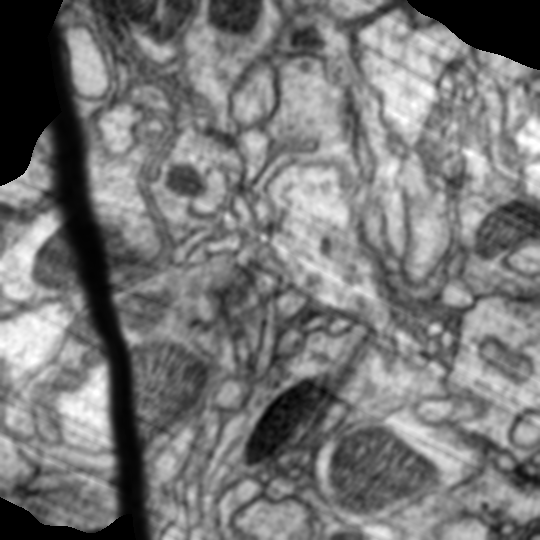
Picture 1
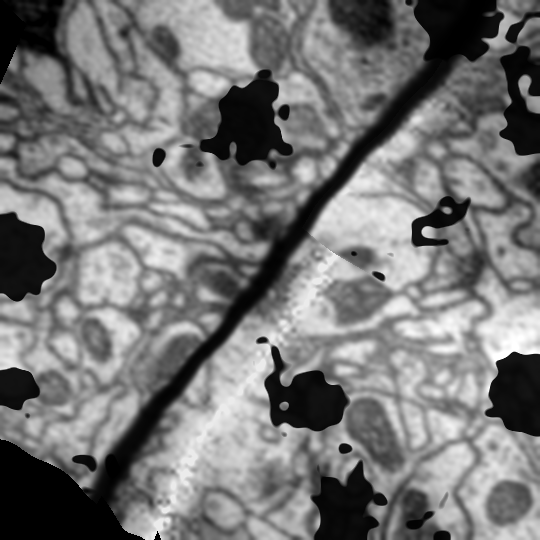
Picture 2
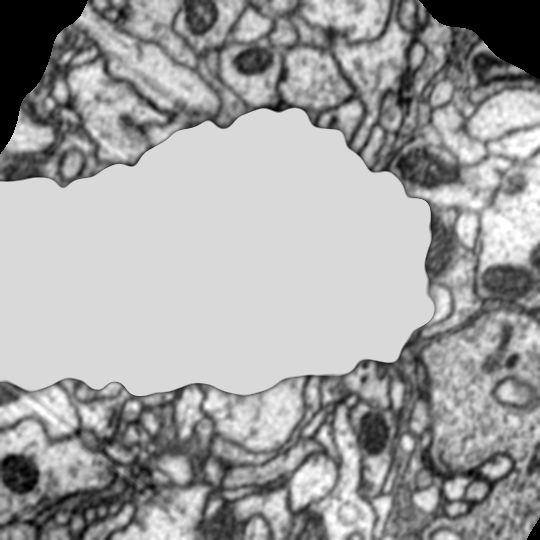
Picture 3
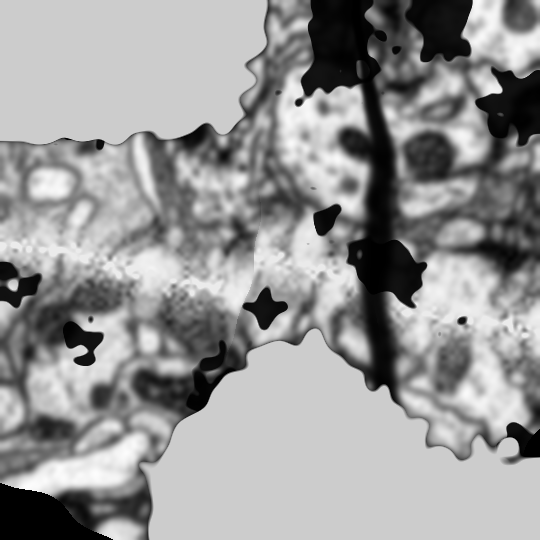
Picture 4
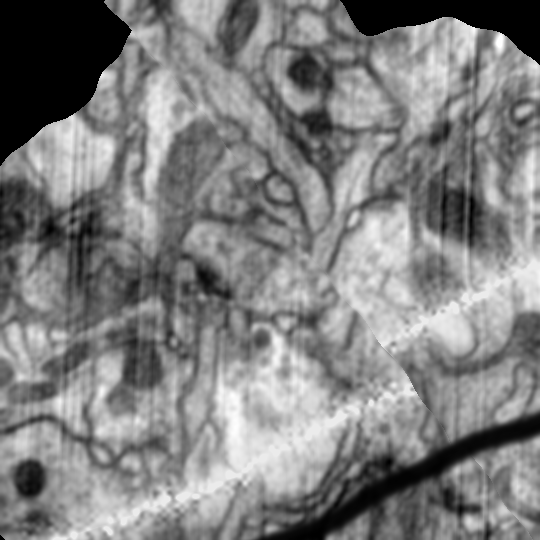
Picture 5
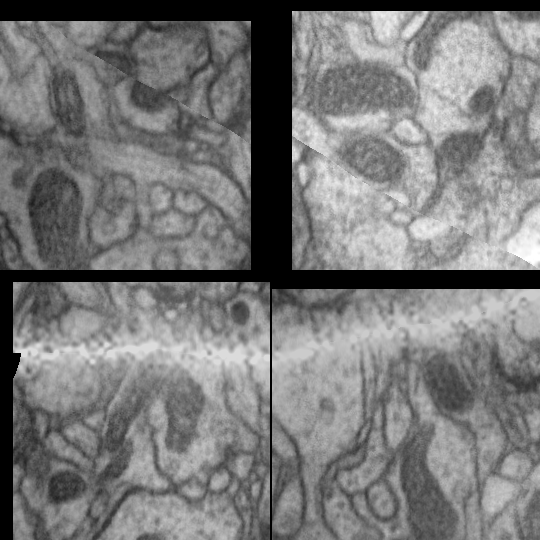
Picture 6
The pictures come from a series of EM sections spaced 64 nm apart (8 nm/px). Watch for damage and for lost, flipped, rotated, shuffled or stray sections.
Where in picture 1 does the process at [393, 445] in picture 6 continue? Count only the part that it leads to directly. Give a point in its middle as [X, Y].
[252, 100]

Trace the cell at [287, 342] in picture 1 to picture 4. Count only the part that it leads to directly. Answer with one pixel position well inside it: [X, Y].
[340, 231]

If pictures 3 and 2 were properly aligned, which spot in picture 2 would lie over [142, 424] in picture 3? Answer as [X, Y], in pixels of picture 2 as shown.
[451, 379]

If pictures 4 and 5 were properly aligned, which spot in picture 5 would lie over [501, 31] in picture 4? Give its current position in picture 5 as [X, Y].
[48, 466]

